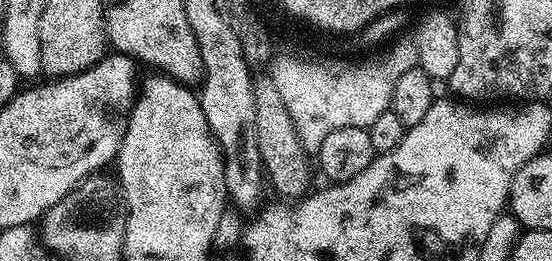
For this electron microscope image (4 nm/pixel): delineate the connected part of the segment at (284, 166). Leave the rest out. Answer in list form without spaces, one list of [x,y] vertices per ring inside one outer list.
[[[255,70],[252,73],[252,90],[254,91],[254,135],[256,136],[256,146],[260,152],[260,164],[266,174],[267,184],[269,186],[272,184],[284,196],[281,198],[299,199],[305,196],[310,189],[308,186],[309,154],[302,147],[294,131],[289,112],[286,111],[285,103],[282,102],[278,89],[274,87],[272,77],[265,70],[264,72]]]

